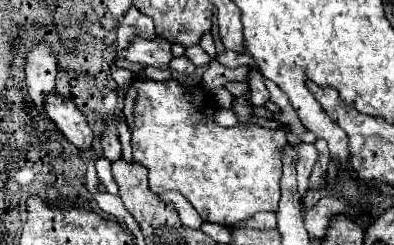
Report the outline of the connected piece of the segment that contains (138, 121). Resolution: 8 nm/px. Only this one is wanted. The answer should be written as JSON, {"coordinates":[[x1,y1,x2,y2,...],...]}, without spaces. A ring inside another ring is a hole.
{"coordinates":[[135,79,127,87,125,97,125,121,133,133,133,159,149,169,149,187,155,193,179,191,187,197,193,209,201,215,203,221,219,223,225,227,235,225,237,221,249,219,259,211,277,211,279,203,279,179,281,179,281,153,279,149,287,143,285,133,281,129,263,129,259,125,253,127,231,127,223,129,213,123,217,107,213,107,211,99,195,87,189,91,181,87,177,81,151,81,151,79],[199,97,199,105,195,99]]}

